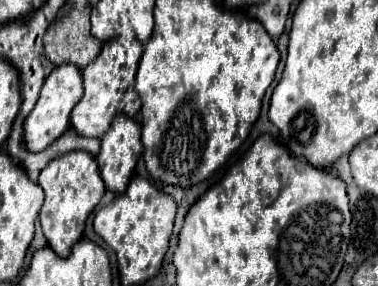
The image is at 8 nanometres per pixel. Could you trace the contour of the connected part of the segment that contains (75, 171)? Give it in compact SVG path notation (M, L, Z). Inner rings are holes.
M70 151L62 157L56 157L46 165L46 169L40 173L38 185L44 189L46 199L40 209L40 225L42 233L48 239L48 245L58 257L68 257L72 251L72 245L82 237L84 223L88 215L94 211L94 207L100 203L106 187L98 173L96 159L86 151Z

